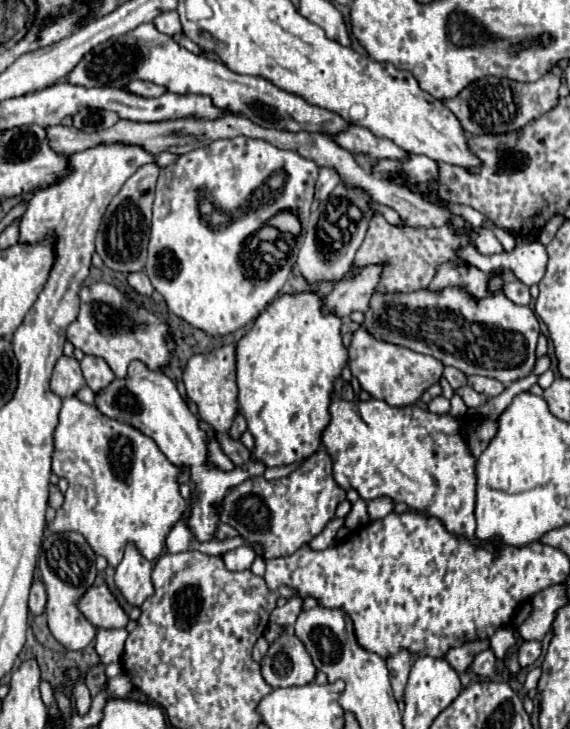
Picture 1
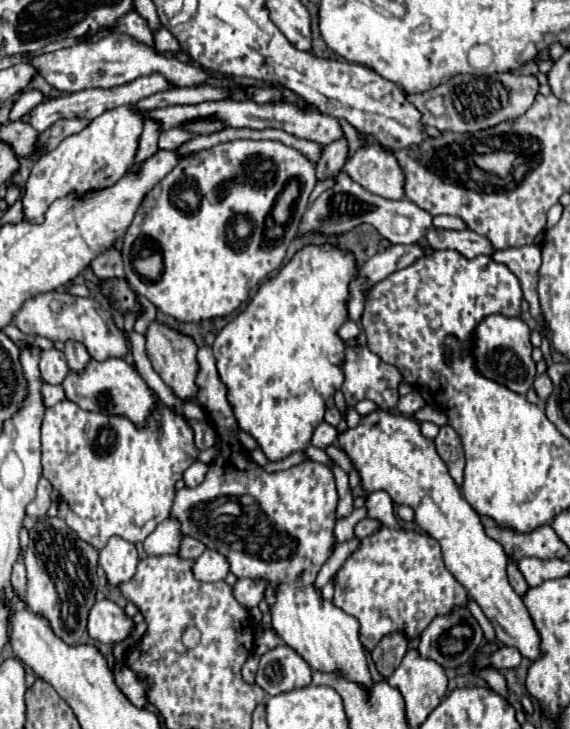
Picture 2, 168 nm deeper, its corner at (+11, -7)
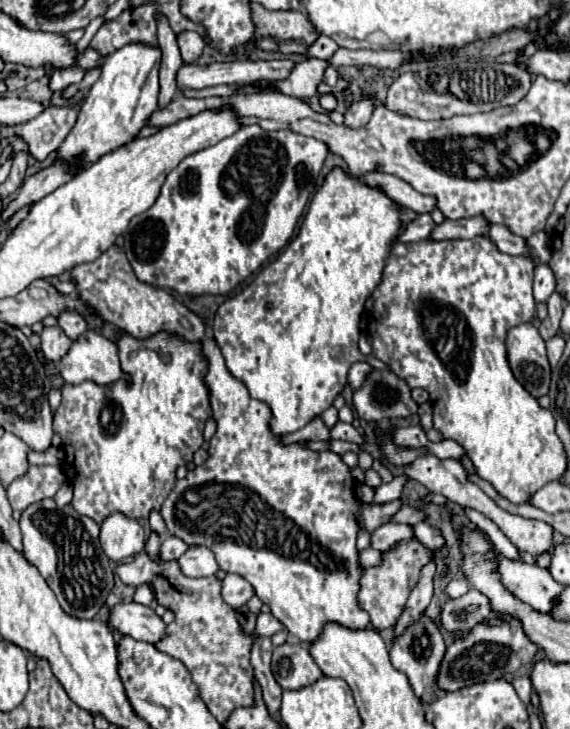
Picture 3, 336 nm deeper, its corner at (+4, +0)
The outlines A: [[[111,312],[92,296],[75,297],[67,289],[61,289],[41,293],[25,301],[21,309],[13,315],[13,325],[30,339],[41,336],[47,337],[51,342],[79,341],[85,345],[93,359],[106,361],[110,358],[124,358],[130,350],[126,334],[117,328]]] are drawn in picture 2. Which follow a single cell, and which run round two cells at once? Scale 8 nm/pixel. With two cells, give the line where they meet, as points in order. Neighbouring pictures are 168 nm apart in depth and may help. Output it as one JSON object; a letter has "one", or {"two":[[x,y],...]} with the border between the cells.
{"A":"one"}

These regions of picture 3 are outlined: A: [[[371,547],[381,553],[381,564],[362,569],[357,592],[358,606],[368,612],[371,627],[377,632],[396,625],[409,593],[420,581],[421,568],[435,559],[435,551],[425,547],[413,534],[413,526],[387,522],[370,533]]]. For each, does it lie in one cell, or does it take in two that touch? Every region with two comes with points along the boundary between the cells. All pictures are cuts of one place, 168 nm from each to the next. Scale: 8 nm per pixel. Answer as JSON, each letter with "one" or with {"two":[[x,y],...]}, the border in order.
{"A":{"two":[[413,537],[397,542],[381,553]]}}

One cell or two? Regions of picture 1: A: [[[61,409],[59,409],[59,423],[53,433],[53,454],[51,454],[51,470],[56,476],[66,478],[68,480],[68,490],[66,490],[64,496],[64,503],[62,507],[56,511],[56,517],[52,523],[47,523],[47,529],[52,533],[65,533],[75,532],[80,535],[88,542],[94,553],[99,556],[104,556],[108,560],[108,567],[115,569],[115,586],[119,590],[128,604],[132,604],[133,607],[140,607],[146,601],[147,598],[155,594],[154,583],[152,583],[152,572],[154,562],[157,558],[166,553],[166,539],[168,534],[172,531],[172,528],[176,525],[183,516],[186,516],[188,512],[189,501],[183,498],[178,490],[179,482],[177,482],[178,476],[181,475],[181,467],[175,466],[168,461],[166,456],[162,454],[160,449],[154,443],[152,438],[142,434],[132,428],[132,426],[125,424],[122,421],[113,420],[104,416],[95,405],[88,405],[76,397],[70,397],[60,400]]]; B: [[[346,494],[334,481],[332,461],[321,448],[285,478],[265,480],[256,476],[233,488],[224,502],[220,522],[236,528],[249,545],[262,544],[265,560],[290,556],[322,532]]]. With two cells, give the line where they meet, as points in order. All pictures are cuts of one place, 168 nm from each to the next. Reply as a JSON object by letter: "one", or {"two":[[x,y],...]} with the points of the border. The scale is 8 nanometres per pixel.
{"A":{"two":[[153,562],[146,559],[129,543],[125,547],[121,560],[115,568]]},"B":"one"}

